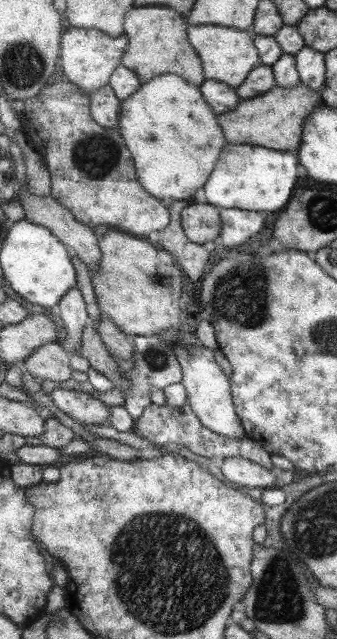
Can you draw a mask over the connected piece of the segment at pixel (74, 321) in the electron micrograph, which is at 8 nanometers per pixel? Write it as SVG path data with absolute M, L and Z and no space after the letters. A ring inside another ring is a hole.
M75 285L65 291L54 310L60 316L66 330L66 337L61 346L65 351L74 354L80 341L80 330L88 319L85 302L81 299L81 293Z

